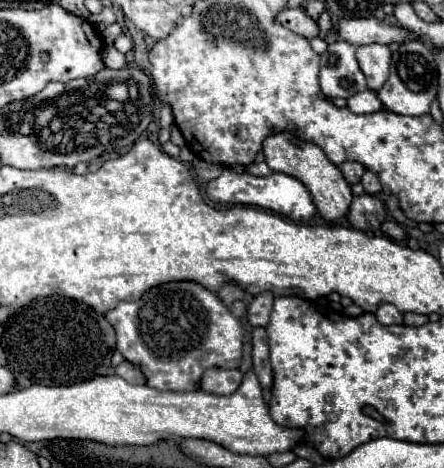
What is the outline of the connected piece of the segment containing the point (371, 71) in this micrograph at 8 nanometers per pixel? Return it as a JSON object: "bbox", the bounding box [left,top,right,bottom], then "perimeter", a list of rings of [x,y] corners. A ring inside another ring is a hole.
{"bbox":[356,45,390,91],"perimeter":[[[362,45],[356,51],[358,63],[362,73],[366,75],[368,81],[368,89],[378,91],[386,79],[388,79],[388,71],[390,71],[390,49],[386,45]]]}

